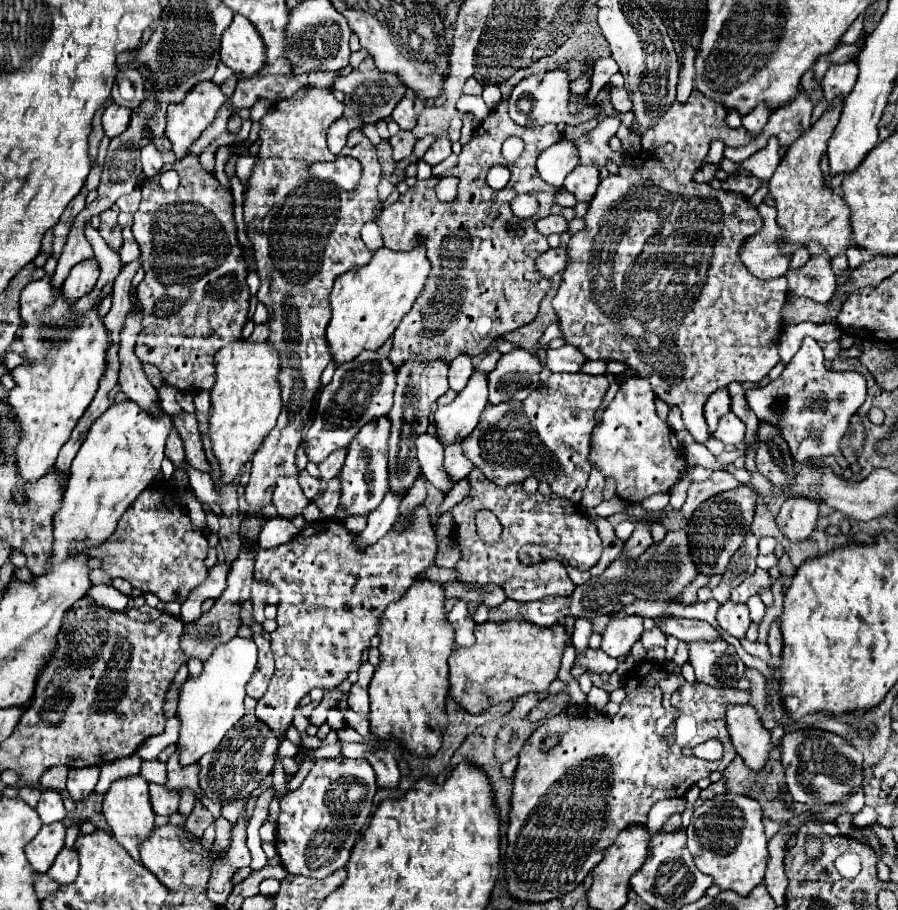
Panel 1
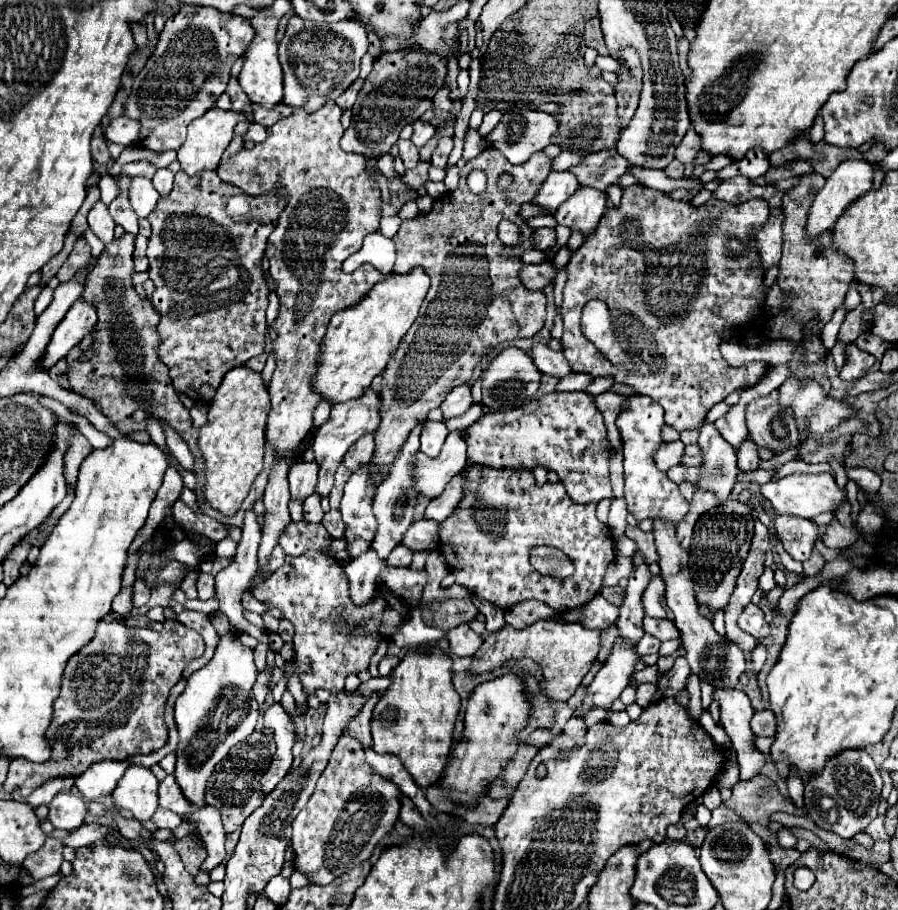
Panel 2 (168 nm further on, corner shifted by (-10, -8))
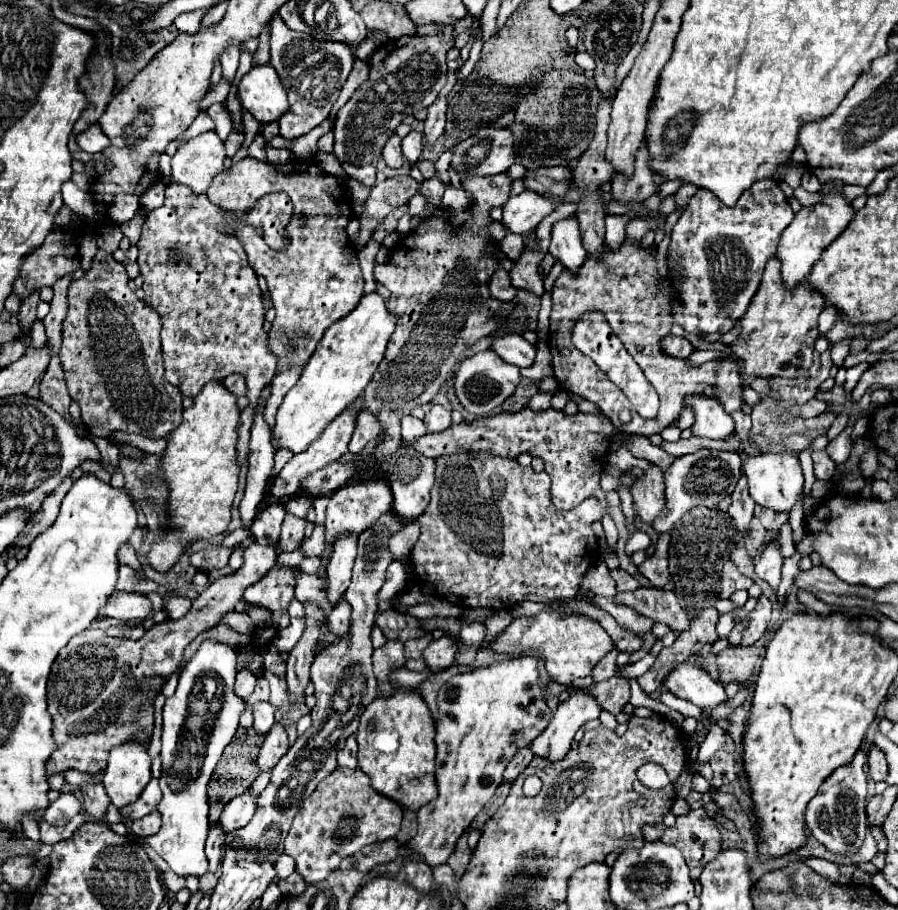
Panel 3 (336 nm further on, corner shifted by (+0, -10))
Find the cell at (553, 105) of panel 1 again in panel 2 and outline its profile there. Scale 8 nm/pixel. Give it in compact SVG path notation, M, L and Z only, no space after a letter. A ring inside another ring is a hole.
M519 112L519 120L503 116L501 122L485 138L487 146L503 152L511 164L523 164L531 154L551 144L551 136L557 134L559 126L555 116L545 112Z

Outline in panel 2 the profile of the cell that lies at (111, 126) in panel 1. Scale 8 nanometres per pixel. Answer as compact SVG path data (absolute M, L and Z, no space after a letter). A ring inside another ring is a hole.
M127 116L113 118L111 124L105 128L105 140L121 146L133 146L137 144L139 136L139 124L135 120L129 120Z

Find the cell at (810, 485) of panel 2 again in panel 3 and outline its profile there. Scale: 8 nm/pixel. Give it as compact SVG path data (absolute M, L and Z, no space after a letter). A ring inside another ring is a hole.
M785 452L785 454L757 454L749 456L743 462L743 472L749 478L749 494L751 498L765 508L771 508L775 512L791 512L791 508L801 498L803 488L803 476L801 476L801 464L797 454Z

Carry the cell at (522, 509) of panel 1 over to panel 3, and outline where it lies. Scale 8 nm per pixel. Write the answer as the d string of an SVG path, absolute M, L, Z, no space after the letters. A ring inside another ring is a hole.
M453 454L453 456L441 456L437 458L437 478L431 490L431 502L427 506L427 510L423 512L423 516L419 518L421 522L421 536L415 542L413 550L411 550L411 560L415 566L415 572L421 576L423 582L433 584L435 590L439 592L439 596L443 596L447 602L461 606L461 608L493 608L493 610L501 610L505 606L523 602L523 600L531 600L531 602L549 602L549 600L559 600L559 598L575 598L579 594L579 586L581 580L585 576L585 572L589 572L589 568L595 564L597 556L599 556L599 542L591 530L591 524L595 520L601 518L601 510L595 498L589 498L585 502L581 502L577 508L573 510L557 510L551 504L551 480L545 472L533 472L531 466L523 468L519 466L517 460L509 460L509 458L497 458L497 456L489 456L489 454Z

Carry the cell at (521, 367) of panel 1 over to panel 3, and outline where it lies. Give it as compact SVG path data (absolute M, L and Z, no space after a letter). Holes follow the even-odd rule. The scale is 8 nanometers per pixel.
M485 350L461 362L455 374L455 392L459 402L465 406L465 410L469 410L475 416L489 416L515 392L519 382L521 382L521 374L517 366L503 362L503 358L493 350Z

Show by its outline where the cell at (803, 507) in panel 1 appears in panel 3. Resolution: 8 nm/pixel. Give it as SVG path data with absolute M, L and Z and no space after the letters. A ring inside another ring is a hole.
M779 534L763 548L761 556L755 562L755 572L759 574L759 578L767 580L771 584L771 588L777 590L779 580L781 580L781 568L783 568L783 556L779 550Z

